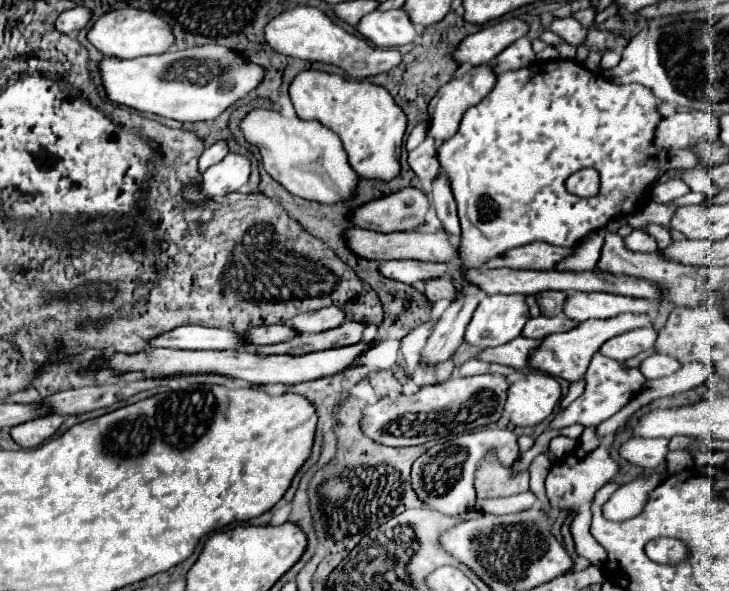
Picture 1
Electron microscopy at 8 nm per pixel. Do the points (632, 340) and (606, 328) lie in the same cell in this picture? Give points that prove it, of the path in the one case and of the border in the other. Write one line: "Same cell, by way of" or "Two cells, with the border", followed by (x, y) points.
Two cells, with the border (599, 352), (601, 345), (609, 341), (609, 339), (612, 339), (613, 337), (620, 335), (621, 333), (632, 331), (633, 329), (651, 326)

